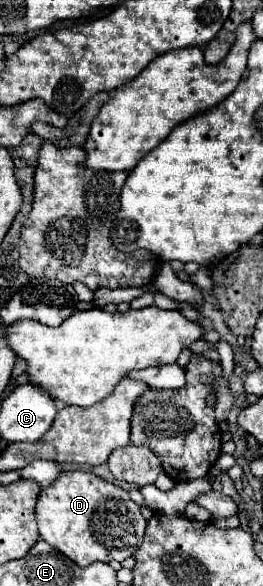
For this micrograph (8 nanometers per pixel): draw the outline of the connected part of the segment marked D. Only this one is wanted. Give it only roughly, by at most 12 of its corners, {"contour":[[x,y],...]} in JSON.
{"contour":[[65,471],[39,535],[81,567],[123,561],[145,519],[125,489]]}

